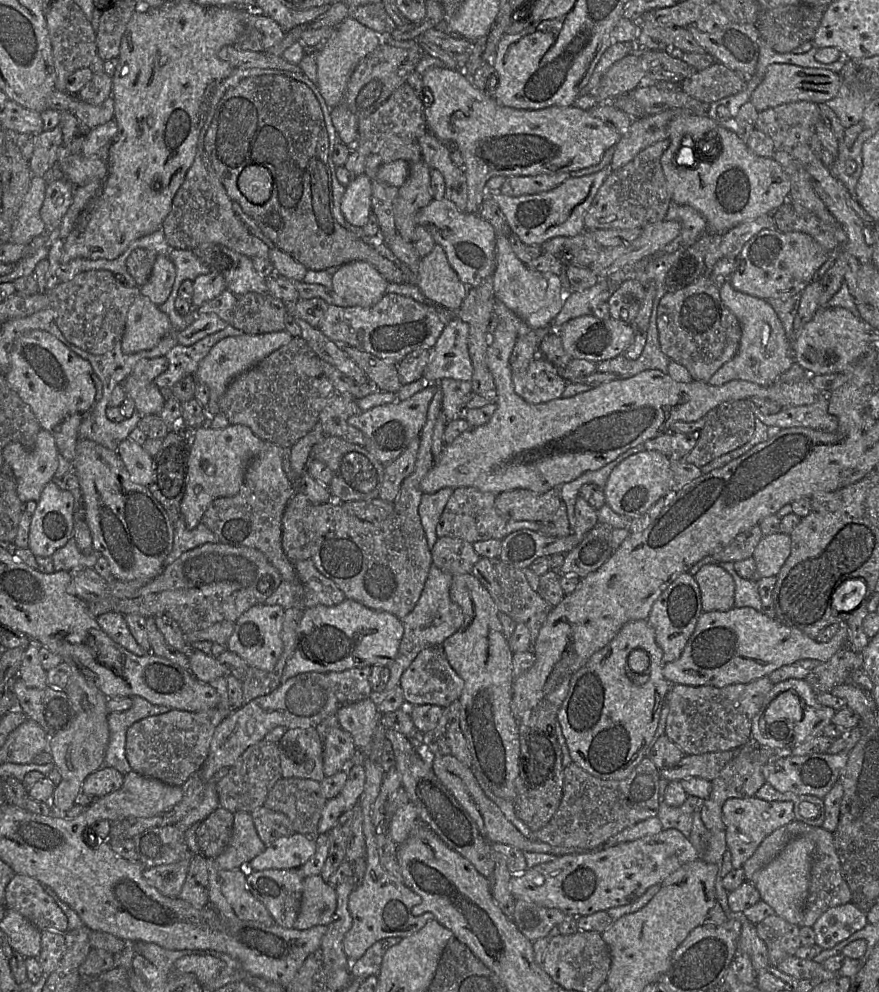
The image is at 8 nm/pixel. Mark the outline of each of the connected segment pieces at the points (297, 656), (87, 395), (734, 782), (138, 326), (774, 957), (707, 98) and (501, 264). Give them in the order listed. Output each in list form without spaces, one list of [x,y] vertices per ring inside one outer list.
[[[345,599],[336,606],[317,605],[303,611],[296,628],[296,642],[281,683],[306,672],[341,672],[358,667],[387,666],[395,660],[403,637],[401,620],[391,613],[375,611]]]
[[[31,330],[16,339],[9,354],[5,378],[10,388],[29,405],[40,427],[53,435],[59,453],[73,461],[80,424],[103,395],[102,382],[89,361],[52,334]]]
[[[753,740],[738,748],[736,755],[724,766],[717,777],[711,781],[711,792],[704,799],[701,806],[701,819],[709,831],[725,830],[722,807],[728,799],[755,796],[756,792],[766,782],[765,766],[769,762],[768,757],[761,755],[759,745]]]
[[[139,294],[129,307],[121,348],[125,354],[134,354],[154,348],[173,330],[166,313],[148,297]]]
[[[776,914],[770,915],[755,924],[756,932],[766,944],[769,964],[777,966],[786,958],[795,955],[802,946],[800,926],[791,924]]]
[[[714,62],[710,67],[682,80],[679,86],[692,98],[710,104],[742,91],[746,84],[735,71]]]
[[[508,234],[497,236],[493,288],[496,299],[501,300],[531,328],[550,327],[564,304],[565,293],[560,277],[529,269],[512,250]]]

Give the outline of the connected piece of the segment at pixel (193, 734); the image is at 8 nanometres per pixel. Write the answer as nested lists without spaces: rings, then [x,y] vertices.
[[[217,708],[201,712],[172,709],[135,722],[127,730],[125,746],[132,771],[168,785],[182,786],[204,764],[215,729],[233,711]]]

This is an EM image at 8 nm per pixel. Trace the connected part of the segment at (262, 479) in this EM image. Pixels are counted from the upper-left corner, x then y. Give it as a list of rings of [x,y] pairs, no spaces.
[[[265,442],[260,453],[249,464],[238,494],[213,500],[201,518],[201,523],[219,539],[218,543],[252,547],[261,551],[278,570],[282,580],[294,582],[297,575],[294,563],[282,547],[282,516],[295,494],[292,483],[283,469],[285,449]]]

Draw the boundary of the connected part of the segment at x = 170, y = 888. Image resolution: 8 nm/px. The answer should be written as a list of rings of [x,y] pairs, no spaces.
[[[186,857],[176,863],[145,868],[144,878],[162,895],[178,898],[186,880],[191,857]]]

